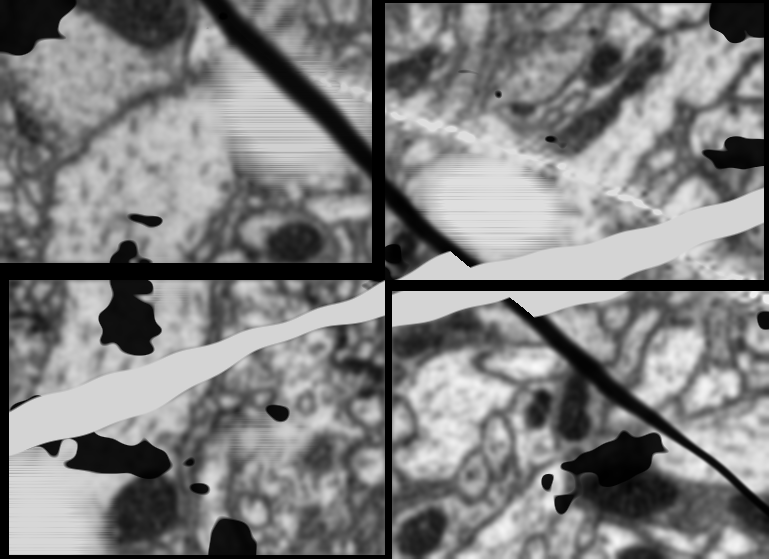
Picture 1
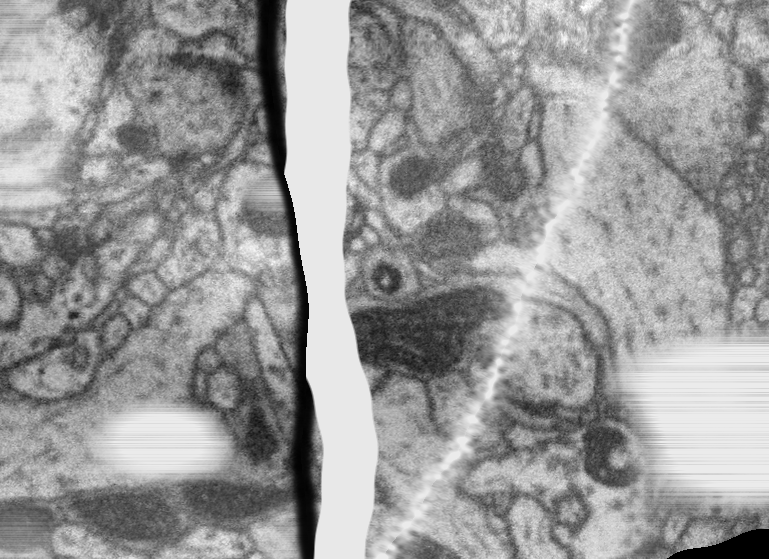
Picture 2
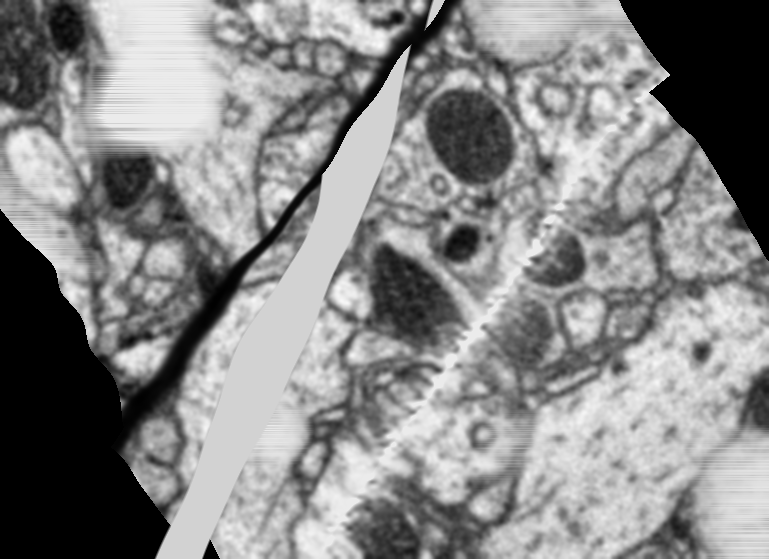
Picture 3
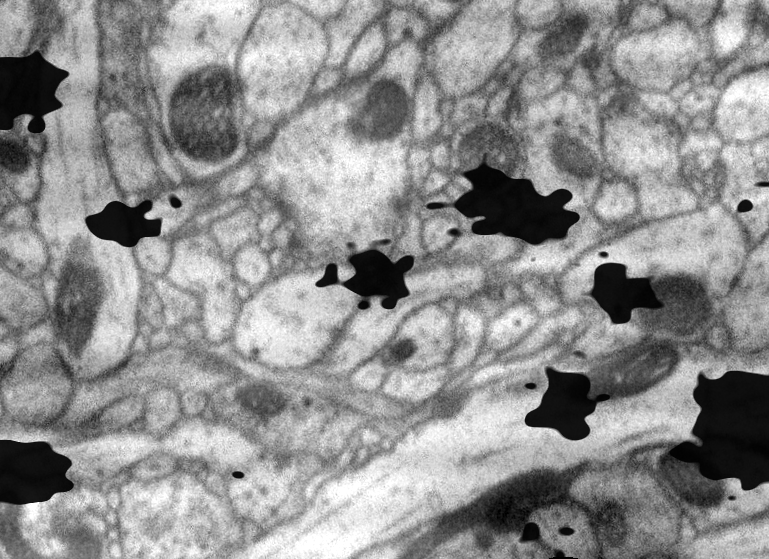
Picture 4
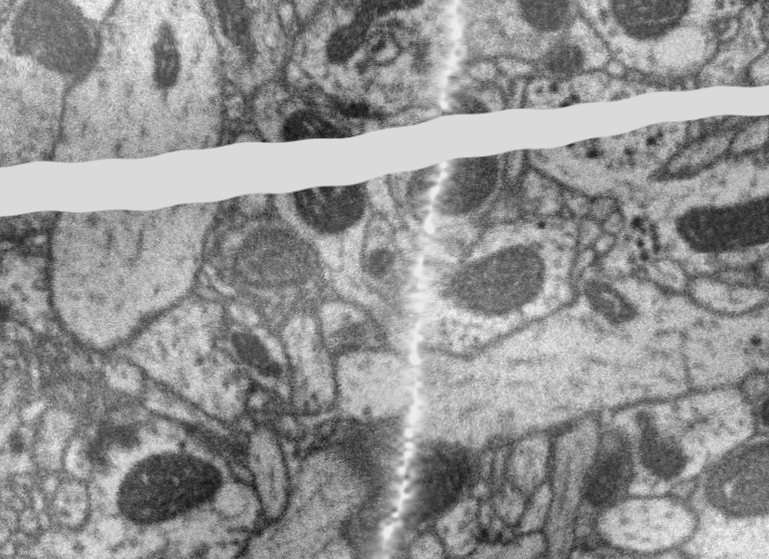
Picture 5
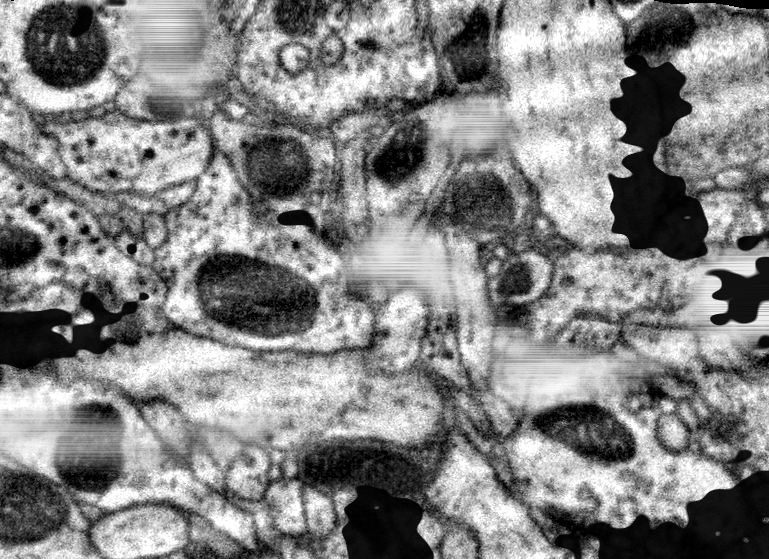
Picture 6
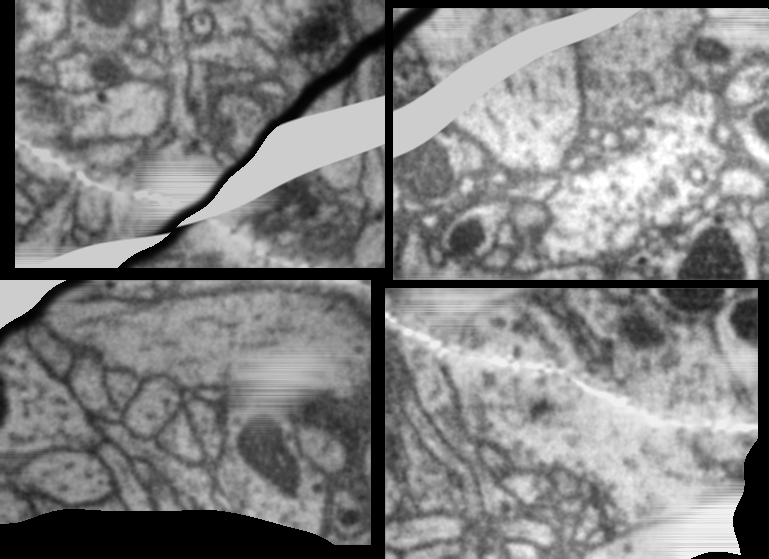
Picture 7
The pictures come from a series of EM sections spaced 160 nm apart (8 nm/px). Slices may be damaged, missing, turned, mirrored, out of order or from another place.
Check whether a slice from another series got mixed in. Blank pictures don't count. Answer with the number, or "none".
4

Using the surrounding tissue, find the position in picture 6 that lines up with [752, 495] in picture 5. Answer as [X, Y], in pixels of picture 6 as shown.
[5, 519]

